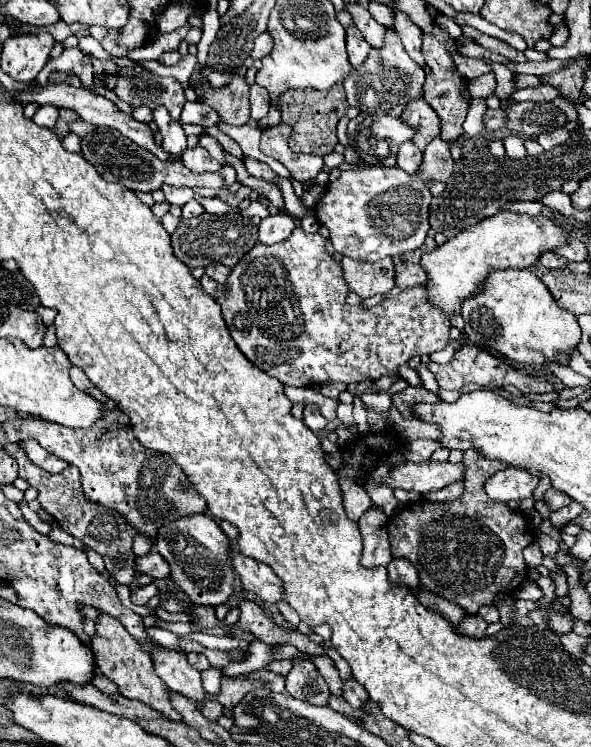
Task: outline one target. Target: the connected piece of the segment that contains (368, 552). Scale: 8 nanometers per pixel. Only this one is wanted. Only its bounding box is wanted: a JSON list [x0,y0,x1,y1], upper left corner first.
[358,506,392,568]

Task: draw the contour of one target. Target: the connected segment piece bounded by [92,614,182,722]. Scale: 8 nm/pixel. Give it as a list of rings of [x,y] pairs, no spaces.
[[[100,614],[100,620],[96,622],[96,638],[92,638],[92,650],[94,650],[94,660],[96,660],[96,664],[98,664],[98,670],[106,676],[104,677],[96,670],[92,680],[94,686],[105,694],[110,695],[119,694],[120,690],[122,696],[144,702],[148,708],[160,712],[160,714],[166,716],[168,720],[182,722],[182,716],[172,708],[172,702],[170,702],[170,688],[168,688],[166,682],[162,682],[162,678],[158,678],[156,672],[154,672],[154,662],[152,662],[150,652],[146,652],[146,650],[140,646],[140,642],[138,642],[134,636],[130,636],[130,634],[126,632],[126,628],[124,628],[118,620],[114,620],[112,616]]]

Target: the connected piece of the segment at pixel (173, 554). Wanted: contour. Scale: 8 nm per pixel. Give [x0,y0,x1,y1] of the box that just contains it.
[154,516,236,606]

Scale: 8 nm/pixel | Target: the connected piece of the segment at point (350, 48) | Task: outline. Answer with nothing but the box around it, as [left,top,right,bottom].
[346,26,370,70]

